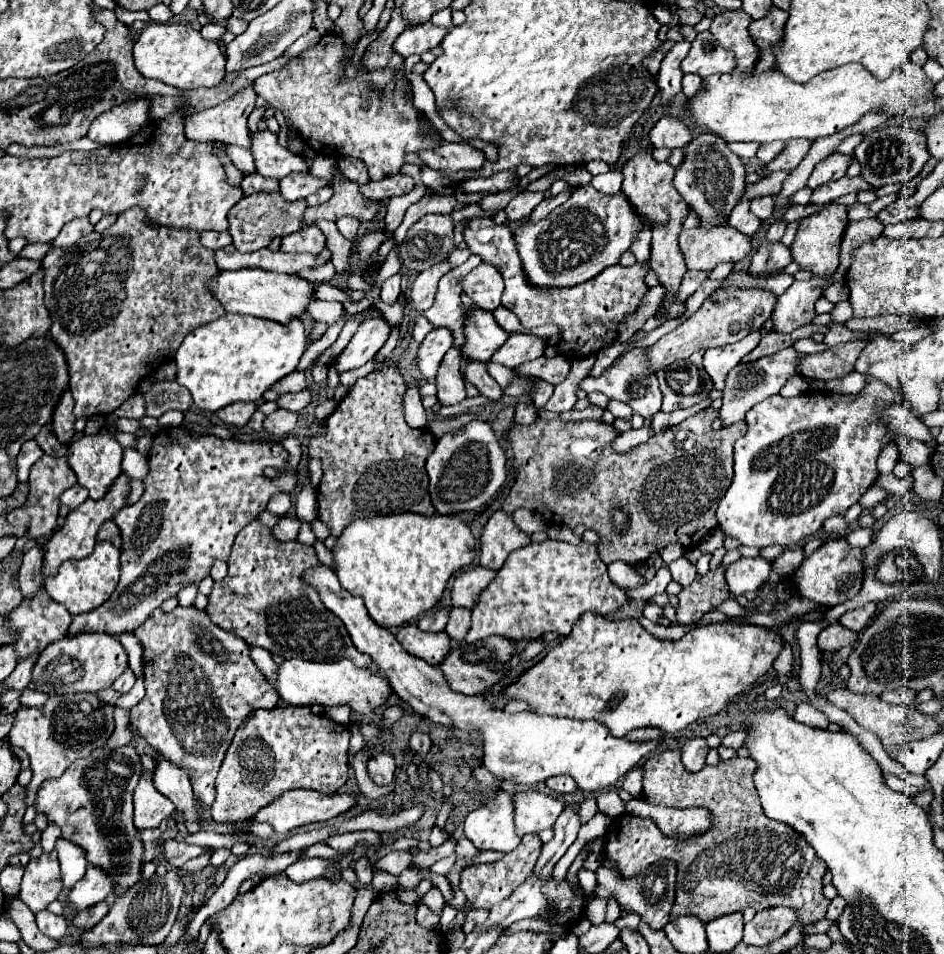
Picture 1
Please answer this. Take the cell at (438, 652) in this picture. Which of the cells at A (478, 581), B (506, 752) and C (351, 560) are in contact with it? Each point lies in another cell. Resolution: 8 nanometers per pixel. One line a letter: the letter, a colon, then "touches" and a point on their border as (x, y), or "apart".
A: apart
B: touches (410, 653)
C: touches (402, 626)

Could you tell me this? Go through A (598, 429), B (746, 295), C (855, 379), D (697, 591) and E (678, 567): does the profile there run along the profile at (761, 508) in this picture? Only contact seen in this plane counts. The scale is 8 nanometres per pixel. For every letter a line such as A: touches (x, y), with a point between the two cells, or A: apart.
A: touches (733, 472)
B: apart
C: touches (848, 394)
D: apart
E: apart

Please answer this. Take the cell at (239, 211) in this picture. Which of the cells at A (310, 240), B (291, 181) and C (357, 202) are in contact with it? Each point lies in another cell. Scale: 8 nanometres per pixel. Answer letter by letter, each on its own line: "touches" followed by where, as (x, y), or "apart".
A: touches (291, 232)
B: touches (291, 200)
C: touches (302, 215)

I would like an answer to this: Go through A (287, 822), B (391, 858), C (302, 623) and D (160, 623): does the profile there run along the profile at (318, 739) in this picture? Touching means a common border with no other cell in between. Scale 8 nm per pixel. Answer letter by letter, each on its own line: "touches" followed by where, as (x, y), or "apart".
A: touches (292, 789)
B: apart
C: apart
D: touches (230, 745)

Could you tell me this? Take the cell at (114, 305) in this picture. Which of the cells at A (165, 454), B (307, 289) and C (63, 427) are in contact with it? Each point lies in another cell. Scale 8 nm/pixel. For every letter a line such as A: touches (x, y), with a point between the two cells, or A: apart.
A: apart
B: touches (213, 292)
C: touches (73, 403)

